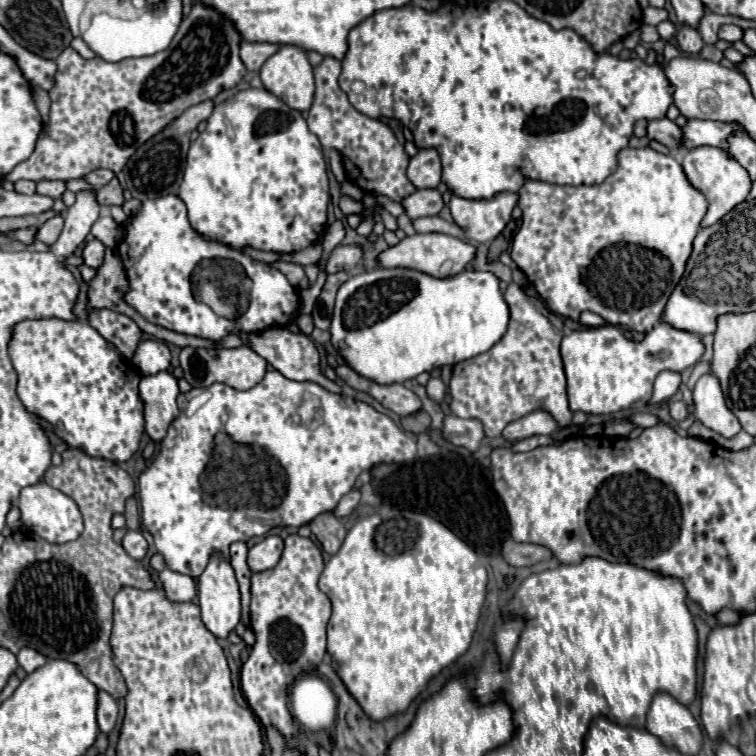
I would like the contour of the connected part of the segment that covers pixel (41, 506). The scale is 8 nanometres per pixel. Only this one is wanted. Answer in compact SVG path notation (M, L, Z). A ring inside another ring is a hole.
M44 480L38 484L26 486L20 492L18 508L22 512L22 522L28 530L36 532L40 538L52 544L66 544L76 540L82 534L82 514L72 498L68 498L64 492L48 486Z

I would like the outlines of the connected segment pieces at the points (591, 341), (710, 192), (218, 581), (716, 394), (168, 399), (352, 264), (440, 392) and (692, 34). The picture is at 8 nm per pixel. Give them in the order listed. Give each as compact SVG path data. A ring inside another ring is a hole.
M662 320L642 342L624 338L620 328L610 324L600 328L580 328L564 336L560 352L568 378L570 410L608 415L628 408L642 408L650 400L654 378L662 370L682 372L694 366L704 354L704 342L698 334L676 330Z
M714 146L692 148L684 154L682 168L684 168L684 174L688 176L690 184L708 198L708 214L704 216L702 226L716 224L724 214L728 214L736 204L744 202L746 196L750 194L752 180L750 180L748 172L734 158L730 158L730 154L724 152L722 148L714 148Z
M220 556L210 558L206 570L198 578L198 600L200 600L204 626L216 638L228 638L228 634L240 622L240 592L238 592L238 582L234 578L234 570L232 570L230 562L226 562Z
M704 374L694 386L694 418L706 428L722 434L724 438L734 438L742 426L738 418L728 410L720 384L712 374Z
M170 372L144 376L140 380L140 400L144 404L146 432L154 442L166 436L170 422L178 416L178 380Z
M338 246L332 250L332 254L326 260L324 272L336 274L336 272L350 272L356 268L362 260L362 248L360 246Z
M430 378L425 386L426 392L432 400L436 400L436 403L440 404L445 396L447 386L434 384L434 378Z
M680 26L676 40L678 40L680 50L688 52L688 54L700 54L700 50L704 48L704 42L702 42L698 30L694 30L690 26Z

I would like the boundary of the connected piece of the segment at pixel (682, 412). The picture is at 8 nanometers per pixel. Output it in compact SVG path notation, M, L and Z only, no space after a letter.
M674 400L674 402L670 402L668 404L668 412L670 412L670 416L672 416L672 420L676 420L676 422L682 422L682 420L686 420L688 418L688 406L682 402L682 400Z

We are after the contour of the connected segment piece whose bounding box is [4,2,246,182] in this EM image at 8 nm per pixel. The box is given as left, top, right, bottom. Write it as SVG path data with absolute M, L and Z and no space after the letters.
M196 2L188 16L182 20L178 34L172 40L172 46L168 46L168 50L162 50L160 54L154 54L152 58L128 58L124 62L110 64L100 58L84 60L76 50L66 48L56 58L58 72L54 76L54 86L50 90L50 116L42 136L38 138L36 150L28 160L20 162L10 174L6 174L4 180L16 182L20 178L28 178L34 182L68 182L74 178L84 178L98 168L110 168L114 174L118 174L140 144L158 134L186 108L200 104L208 98L214 98L220 90L234 88L242 80L242 76L246 74L246 66L238 56L240 42L242 36L232 20L228 20L216 8Z

